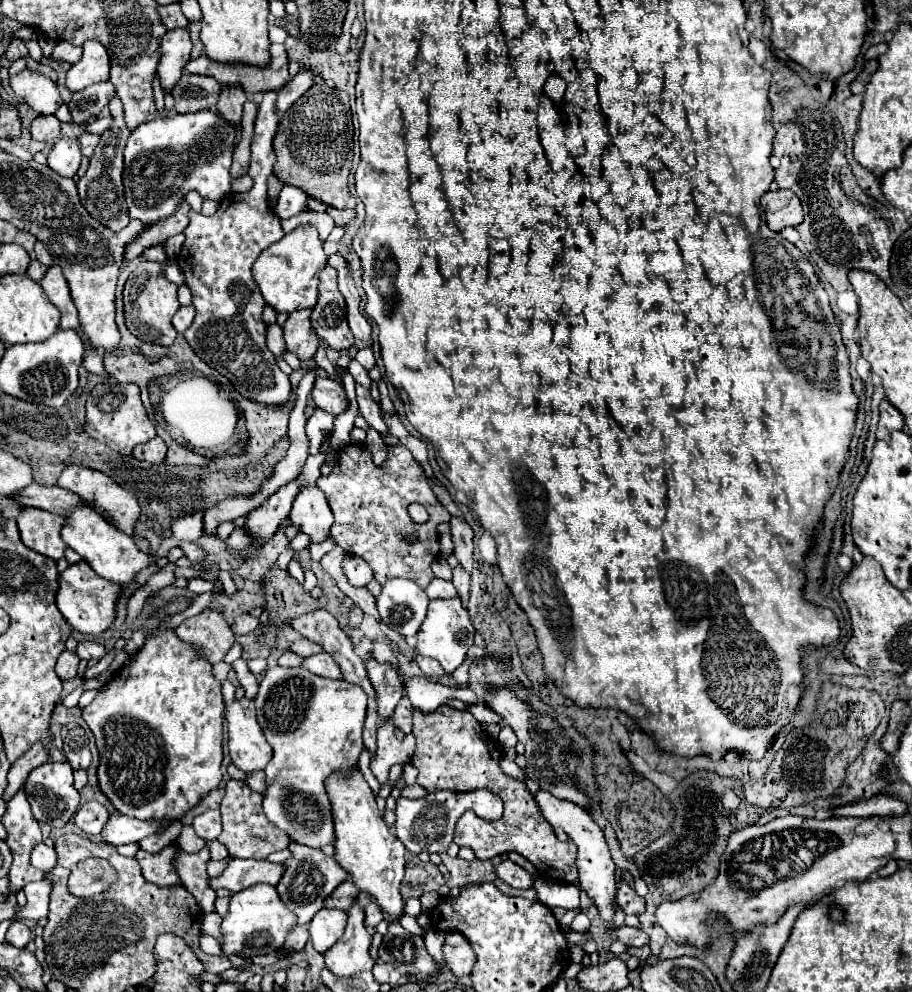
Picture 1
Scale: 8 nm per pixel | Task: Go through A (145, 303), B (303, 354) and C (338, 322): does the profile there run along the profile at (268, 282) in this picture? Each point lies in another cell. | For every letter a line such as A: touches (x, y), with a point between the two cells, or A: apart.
A: apart
B: touches (300, 309)
C: touches (317, 286)

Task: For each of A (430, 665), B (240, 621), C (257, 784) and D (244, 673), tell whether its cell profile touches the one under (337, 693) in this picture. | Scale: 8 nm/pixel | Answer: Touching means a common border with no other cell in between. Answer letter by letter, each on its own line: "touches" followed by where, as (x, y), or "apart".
A: apart
B: apart
C: touches (264, 781)
D: touches (257, 691)

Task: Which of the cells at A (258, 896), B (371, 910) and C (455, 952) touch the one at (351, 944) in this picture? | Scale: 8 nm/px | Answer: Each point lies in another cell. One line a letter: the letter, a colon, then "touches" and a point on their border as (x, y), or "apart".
A: apart
B: touches (364, 917)
C: apart

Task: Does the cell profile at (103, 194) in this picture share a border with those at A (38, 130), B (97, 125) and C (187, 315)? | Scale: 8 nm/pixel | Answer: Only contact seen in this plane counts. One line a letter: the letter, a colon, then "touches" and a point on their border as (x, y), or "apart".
A: apart
B: touches (109, 125)
C: apart

